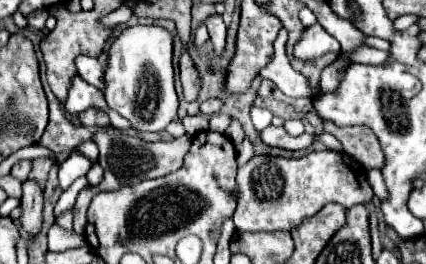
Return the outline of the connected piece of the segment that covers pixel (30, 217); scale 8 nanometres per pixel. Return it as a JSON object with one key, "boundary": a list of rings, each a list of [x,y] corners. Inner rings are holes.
{"boundary":[[[24,181],[24,193],[20,201],[20,225],[30,237],[36,237],[42,229],[42,207],[44,199],[40,187],[34,181]]]}

